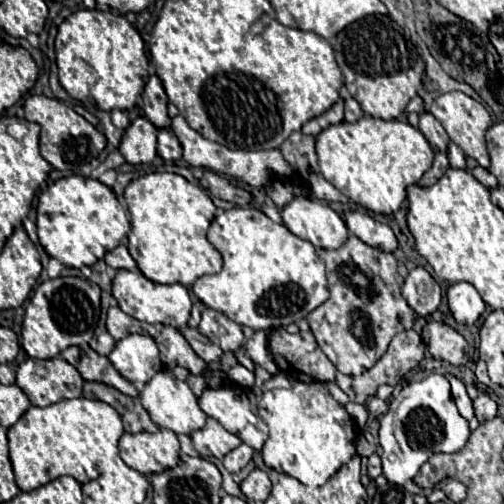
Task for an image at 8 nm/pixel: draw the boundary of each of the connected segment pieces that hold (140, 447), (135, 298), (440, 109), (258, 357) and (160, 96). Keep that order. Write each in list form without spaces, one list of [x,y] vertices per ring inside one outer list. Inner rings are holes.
[[[169,429],[157,433],[125,433],[119,439],[121,459],[143,475],[161,473],[179,463],[179,439]]]
[[[139,269],[135,271],[117,271],[115,279],[113,279],[113,297],[117,299],[119,307],[139,319],[139,321],[145,321],[145,323],[161,323],[161,325],[171,325],[171,327],[177,327],[177,329],[185,329],[187,327],[187,321],[191,317],[191,309],[193,309],[193,301],[189,297],[189,289],[179,285],[179,283],[173,283],[173,285],[161,285],[161,283],[153,283],[149,281]]]
[[[453,91],[453,93],[445,93],[445,95],[437,97],[433,101],[429,113],[445,127],[449,139],[457,147],[461,147],[467,157],[477,159],[481,167],[489,167],[489,153],[487,153],[487,147],[485,147],[485,131],[491,127],[491,115],[487,113],[487,109],[479,101],[467,97],[465,93]]]
[[[267,329],[255,331],[255,335],[251,339],[247,339],[247,343],[245,343],[245,353],[253,363],[257,363],[259,367],[263,367],[271,375],[275,375],[277,365],[275,365],[271,353],[267,353],[267,333],[269,333]]]
[[[151,75],[143,91],[143,113],[159,129],[171,125],[171,117],[167,115],[167,103],[169,99],[165,95],[161,79],[157,75]]]

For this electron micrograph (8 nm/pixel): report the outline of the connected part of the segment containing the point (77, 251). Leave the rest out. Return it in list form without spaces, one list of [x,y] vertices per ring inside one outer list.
[[[71,175],[49,185],[37,203],[37,235],[43,249],[65,267],[91,267],[105,257],[107,251],[121,245],[131,229],[127,209],[117,201],[115,193],[81,175]]]

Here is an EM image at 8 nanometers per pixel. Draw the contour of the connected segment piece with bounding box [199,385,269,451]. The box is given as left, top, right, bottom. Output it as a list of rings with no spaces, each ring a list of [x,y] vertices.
[[[237,385],[205,389],[199,397],[199,407],[243,443],[251,445],[255,451],[261,451],[269,429],[265,421],[251,411],[245,389]]]

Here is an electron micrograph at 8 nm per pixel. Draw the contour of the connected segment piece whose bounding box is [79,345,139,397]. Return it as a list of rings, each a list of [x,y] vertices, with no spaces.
[[[83,345],[81,351],[83,353],[81,353],[81,361],[79,361],[79,373],[85,381],[97,381],[97,383],[111,385],[111,387],[115,387],[117,391],[121,391],[123,395],[129,395],[129,397],[139,395],[137,387],[131,385],[131,381],[127,381],[125,377],[121,377],[107,357],[95,353],[89,345]]]

